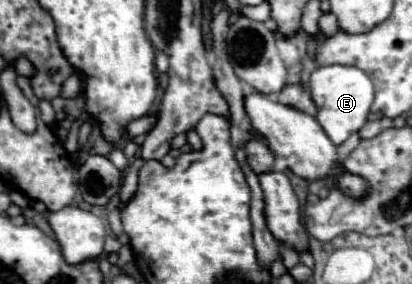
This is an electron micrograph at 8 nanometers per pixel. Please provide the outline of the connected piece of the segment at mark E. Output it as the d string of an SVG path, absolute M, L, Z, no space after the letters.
M321 66L311 74L309 90L319 110L315 118L335 144L345 142L351 132L359 132L367 122L373 104L373 82L363 70L355 66Z

